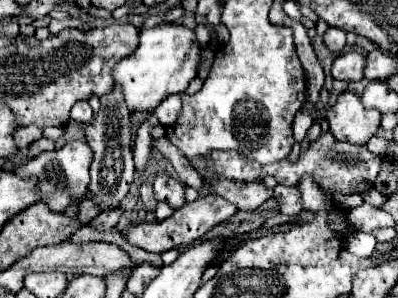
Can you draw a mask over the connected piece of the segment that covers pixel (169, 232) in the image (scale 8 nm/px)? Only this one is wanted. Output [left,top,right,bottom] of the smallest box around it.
[123,195,237,253]

